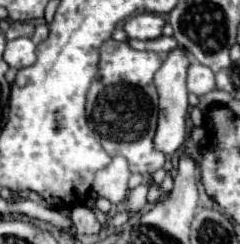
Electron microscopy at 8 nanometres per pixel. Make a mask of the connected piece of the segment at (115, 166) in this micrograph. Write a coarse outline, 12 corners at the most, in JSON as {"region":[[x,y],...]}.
{"region":[[115,156],[95,174],[93,190],[119,204],[129,194],[129,166]]}

